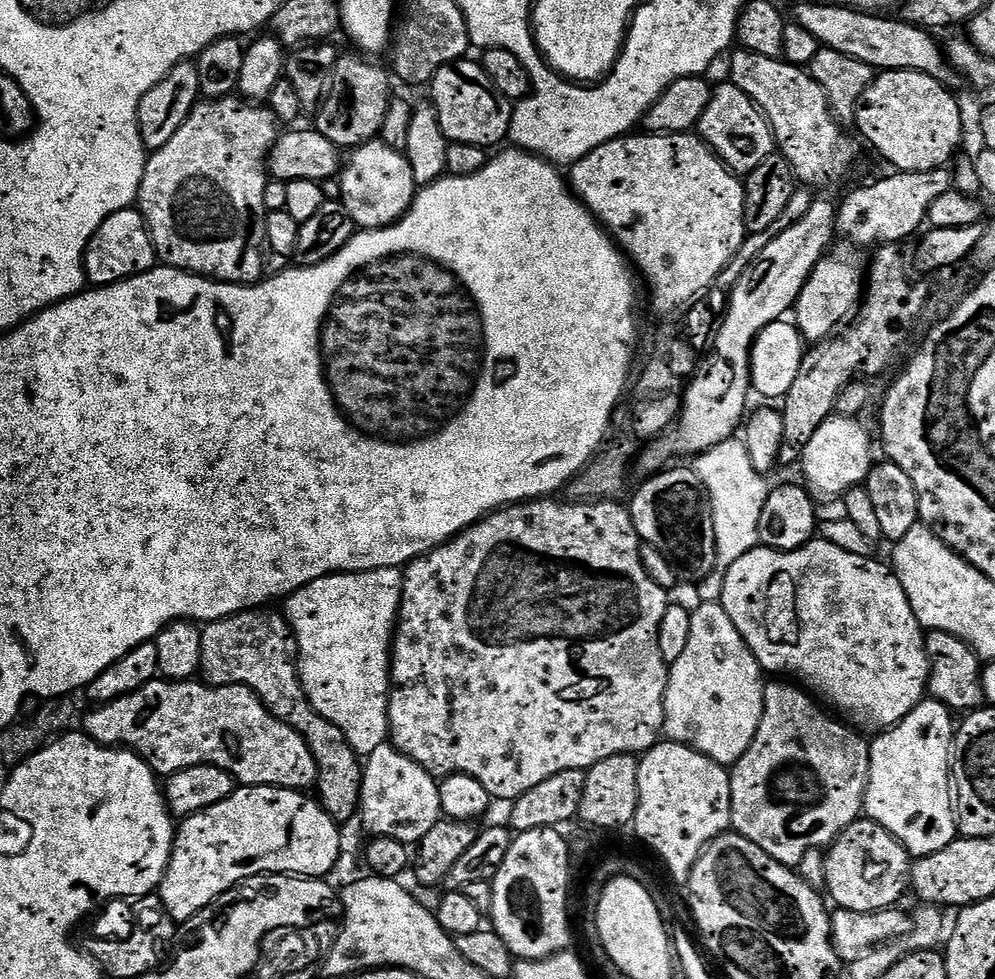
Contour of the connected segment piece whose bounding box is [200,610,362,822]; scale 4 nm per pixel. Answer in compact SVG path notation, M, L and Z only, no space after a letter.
M253 610L250 612L236 612L221 620L214 620L203 625L200 637L202 638L202 658L200 672L207 683L221 688L227 684L241 684L250 688L254 695L268 708L274 718L286 722L303 738L306 746L310 746L310 754L316 759L315 791L318 793L320 805L338 822L345 822L357 815L360 806L360 781L362 779L362 760L355 750L346 742L342 730L334 726L326 718L322 718L312 709L312 703L304 688L300 685L296 656L296 641L292 628L287 619L272 610Z

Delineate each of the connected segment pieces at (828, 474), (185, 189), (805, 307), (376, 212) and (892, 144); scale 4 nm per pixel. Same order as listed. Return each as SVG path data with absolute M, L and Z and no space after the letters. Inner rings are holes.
M833 414L828 417L818 430L814 430L814 438L806 442L802 465L807 487L817 497L843 497L851 488L863 485L874 465L872 458L872 436L863 424L863 419L855 416ZM820 495L820 496L819 496Z
M235 95L223 96L220 100L201 99L192 107L191 114L178 126L178 134L166 142L166 146L155 149L149 155L148 165L144 167L142 174L142 186L138 197L138 210L144 215L144 221L148 223L148 233L156 247L156 254L161 265L169 268L180 268L184 272L195 272L197 276L215 278L225 284L255 284L265 275L264 271L264 195L270 179L270 173L266 167L268 153L276 144L278 135L278 121L276 115L263 103L249 102Z
M848 244L842 246L833 247L816 263L794 305L794 323L805 341L819 342L833 335L853 315L865 291L866 260L860 257L861 249Z
M380 138L351 149L338 179L342 186L342 203L357 229L385 228L400 221L412 208L418 185L410 170L407 155L392 149Z
M881 71L862 94L854 127L895 171L935 172L953 163L964 136L960 104L948 91L940 81L921 72Z

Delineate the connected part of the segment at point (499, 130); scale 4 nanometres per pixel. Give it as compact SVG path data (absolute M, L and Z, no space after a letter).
M472 58L456 60L453 64L442 66L434 74L430 85L430 103L436 109L442 134L451 143L470 142L470 146L491 149L492 144L505 143L512 121L513 101L508 100L486 78L483 67Z

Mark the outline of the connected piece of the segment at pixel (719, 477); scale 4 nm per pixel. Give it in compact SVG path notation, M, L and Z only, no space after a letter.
M740 438L723 440L718 446L699 453L694 460L694 470L708 491L716 547L714 570L698 585L699 599L706 604L715 604L722 594L730 566L734 566L742 554L754 550L760 544L758 522L762 518L762 506L766 506L770 484L764 481L767 480L765 473L754 470L754 462L750 462L750 454Z

